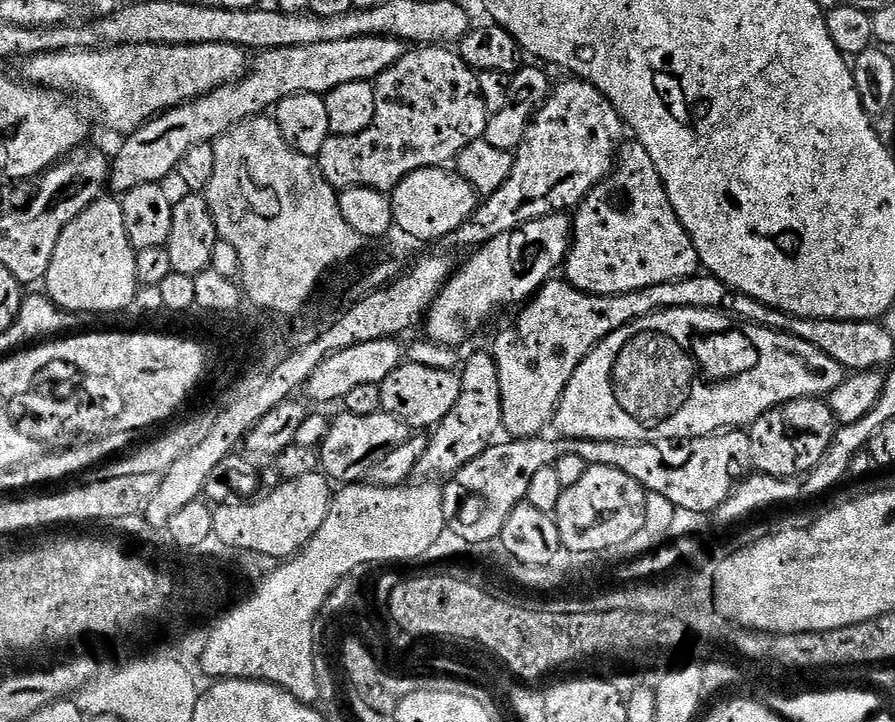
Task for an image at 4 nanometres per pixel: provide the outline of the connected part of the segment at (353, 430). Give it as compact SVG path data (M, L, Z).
M381 410L365 416L341 414L337 420L333 419L329 423L328 432L319 445L319 467L329 481L337 485L359 484L376 463L382 462L388 454L406 443L409 437L408 425L386 411Z

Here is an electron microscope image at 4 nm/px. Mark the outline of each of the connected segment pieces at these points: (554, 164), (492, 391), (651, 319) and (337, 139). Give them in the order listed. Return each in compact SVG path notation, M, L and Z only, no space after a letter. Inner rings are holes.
M567 78L560 85L549 91L548 99L536 109L532 123L524 131L524 140L520 147L515 149L510 178L502 182L500 189L494 195L481 199L477 203L474 214L458 230L444 237L443 247L468 248L475 250L481 248L486 242L498 238L498 234L506 234L518 226L543 216L563 213L564 208L575 209L591 188L601 184L612 171L618 160L618 153L625 143L626 123L620 116L620 111L611 104L589 80Z
M491 351L476 352L469 360L467 357L459 378L458 402L454 402L454 410L450 410L450 414L446 414L446 418L442 418L442 422L428 436L428 452L419 463L419 467L425 468L432 478L451 477L452 473L466 466L466 462L478 458L478 454L482 454L497 439L496 431L499 433L504 423L498 366Z
M667 308L655 312L653 316L644 316L635 320L605 340L590 353L587 358L574 370L570 382L560 399L560 406L554 417L555 427L560 427L565 437L573 440L621 440L622 442L638 442L639 444L661 444L667 440L693 440L699 436L719 434L725 430L740 430L751 426L755 420L762 418L771 408L785 404L791 400L802 398L827 398L836 392L838 386L846 378L846 370L830 354L818 350L810 342L792 336L788 332L775 332L765 328L763 324L752 324L748 320L741 320L727 311L714 308Z
M420 46L405 51L396 64L390 66L374 80L376 113L366 130L356 136L329 135L322 146L318 163L326 182L337 190L345 188L373 188L391 193L410 174L423 168L442 168L459 157L466 146L484 139L489 110L480 89L480 77L460 56L448 46Z

